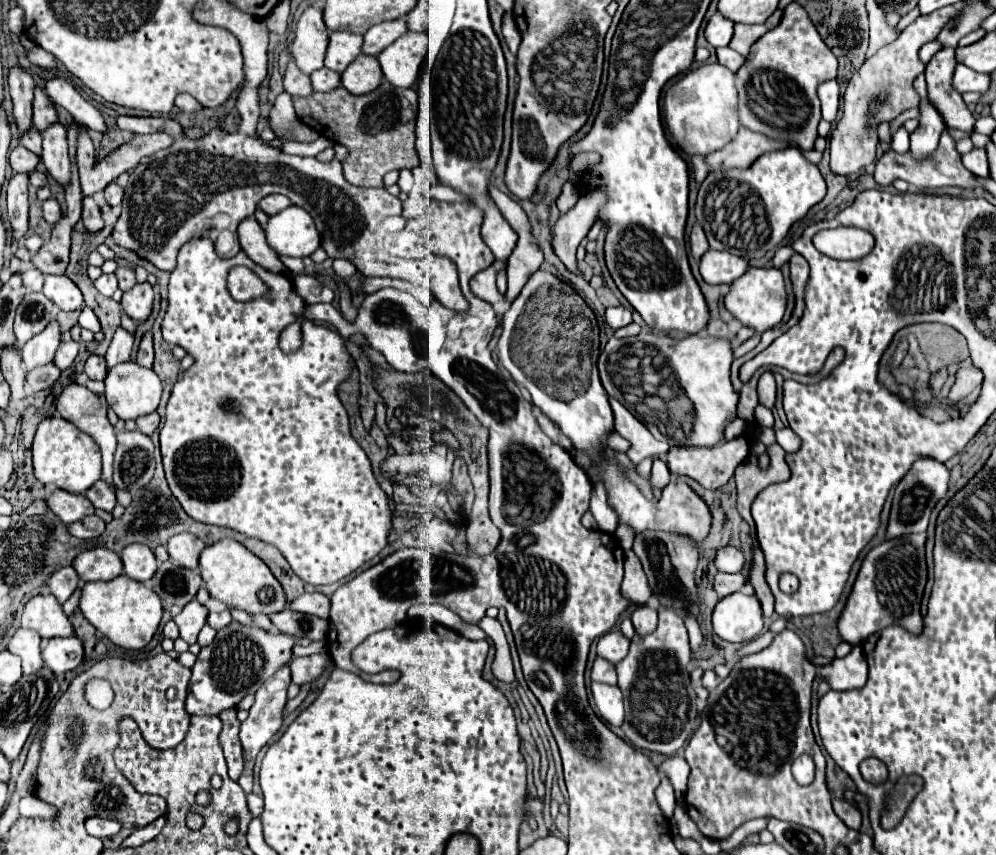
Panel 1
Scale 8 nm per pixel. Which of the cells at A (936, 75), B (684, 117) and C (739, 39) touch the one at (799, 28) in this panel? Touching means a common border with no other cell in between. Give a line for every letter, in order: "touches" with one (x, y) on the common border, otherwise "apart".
A: apart
B: touches (738, 100)
C: touches (765, 33)

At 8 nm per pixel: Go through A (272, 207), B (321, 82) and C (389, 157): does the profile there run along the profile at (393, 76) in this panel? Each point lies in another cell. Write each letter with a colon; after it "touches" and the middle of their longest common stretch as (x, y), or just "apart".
A: apart
B: apart
C: touches (395, 86)

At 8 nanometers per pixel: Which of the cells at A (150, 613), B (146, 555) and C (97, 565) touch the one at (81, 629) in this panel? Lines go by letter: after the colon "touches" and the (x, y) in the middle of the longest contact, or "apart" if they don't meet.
A: touches (88, 620)
B: apart
C: apart

